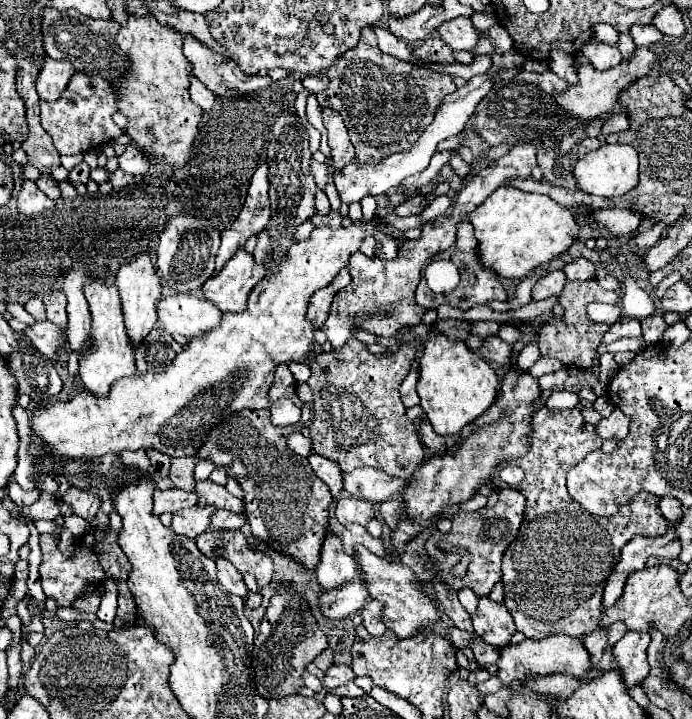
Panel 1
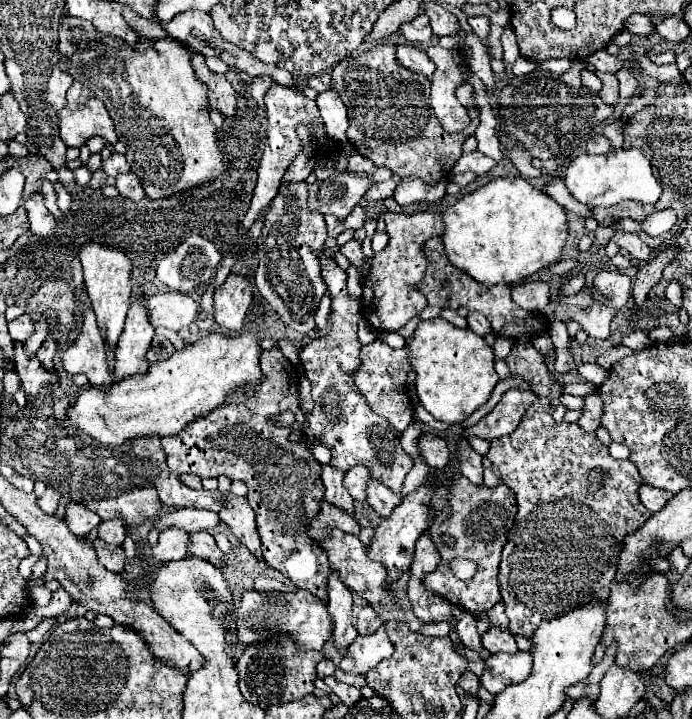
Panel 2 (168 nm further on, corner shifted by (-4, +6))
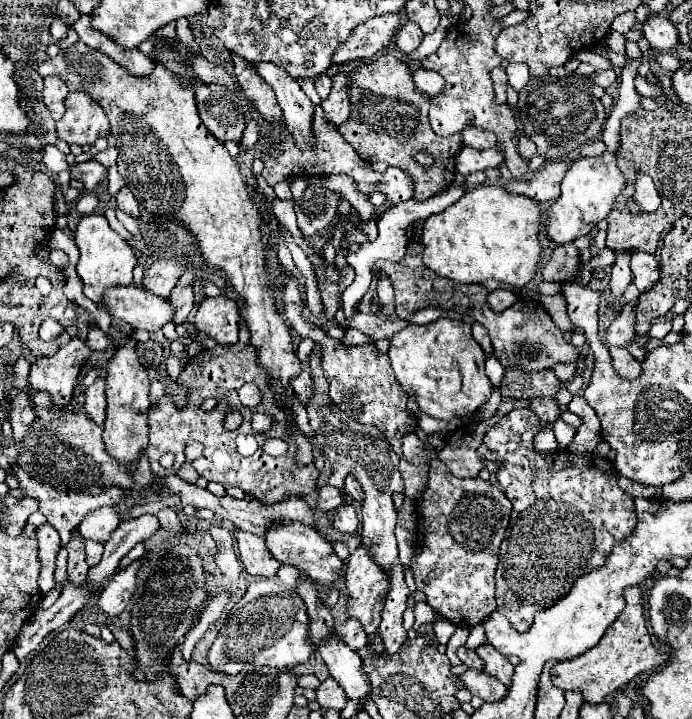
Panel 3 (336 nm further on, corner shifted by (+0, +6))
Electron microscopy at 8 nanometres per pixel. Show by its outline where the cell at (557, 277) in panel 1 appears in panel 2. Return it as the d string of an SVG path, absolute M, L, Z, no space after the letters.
M526 281L512 289L512 299L526 311L542 311L550 299L550 285L546 281Z

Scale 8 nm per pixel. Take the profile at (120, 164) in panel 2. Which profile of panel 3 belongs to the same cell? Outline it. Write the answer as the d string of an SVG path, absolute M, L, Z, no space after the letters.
M94 159L86 161L86 163L74 163L70 167L70 177L84 183L86 191L94 191L106 179L106 173L108 173L108 169Z

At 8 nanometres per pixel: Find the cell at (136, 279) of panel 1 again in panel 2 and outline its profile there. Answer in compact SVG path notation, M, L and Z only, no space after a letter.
M136 297L128 317L124 331L118 339L116 351L114 351L114 375L116 379L128 377L132 373L142 373L148 369L146 351L150 347L150 341L154 337L154 327L148 319L148 307L144 303L144 297Z

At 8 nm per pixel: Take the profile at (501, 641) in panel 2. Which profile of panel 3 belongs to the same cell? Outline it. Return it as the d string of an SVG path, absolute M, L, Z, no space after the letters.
M480 645L476 649L476 653L484 661L484 671L488 675L496 677L498 681L502 681L506 687L510 687L510 681L514 675L514 665L510 665L510 661L502 653L498 653L492 645Z

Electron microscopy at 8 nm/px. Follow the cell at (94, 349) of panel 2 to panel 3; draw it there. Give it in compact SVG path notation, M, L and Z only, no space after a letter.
M96 379L96 383L92 387L86 389L86 413L92 417L94 423L98 425L104 425L104 419L106 419L106 395L104 395L104 381L102 379Z

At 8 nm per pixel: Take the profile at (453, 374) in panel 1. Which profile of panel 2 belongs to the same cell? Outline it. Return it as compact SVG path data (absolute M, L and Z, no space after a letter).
M442 317L422 321L408 343L412 371L416 371L416 393L422 407L438 421L454 425L464 423L492 395L498 383L494 371L494 353L470 329L458 329Z

